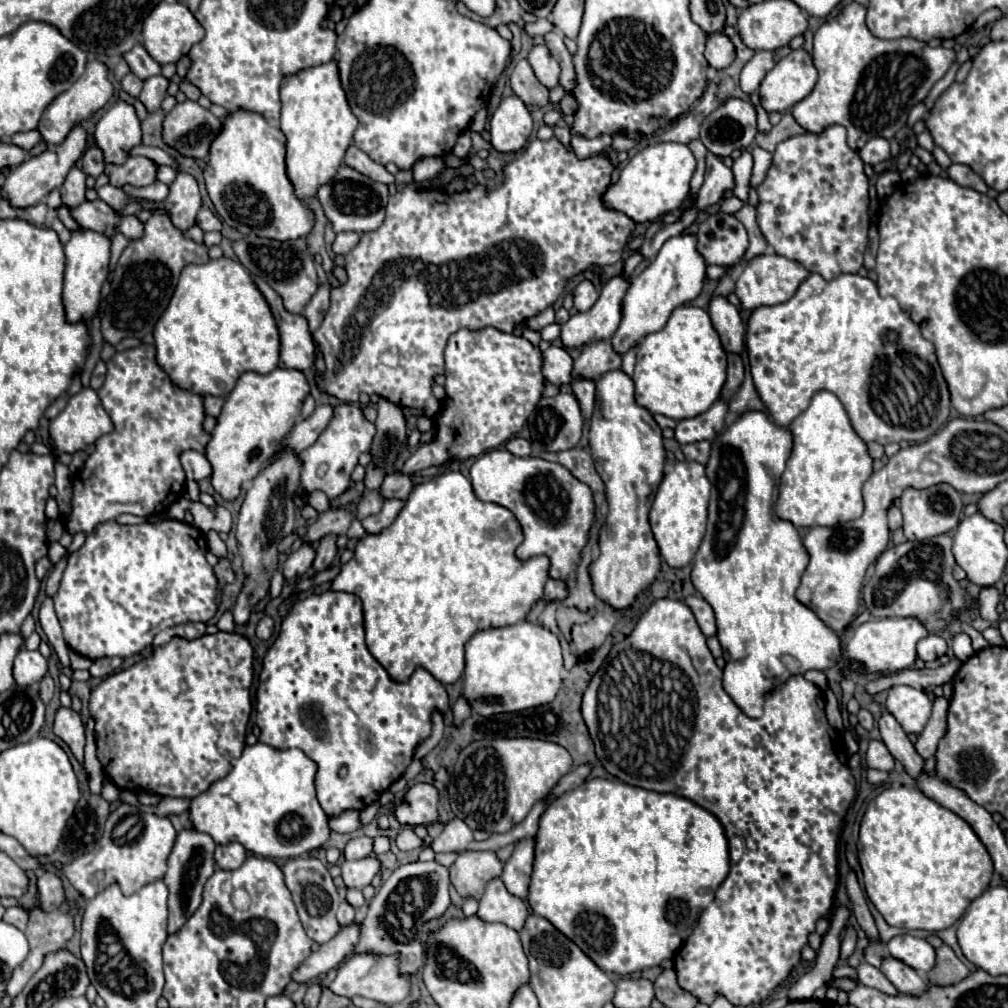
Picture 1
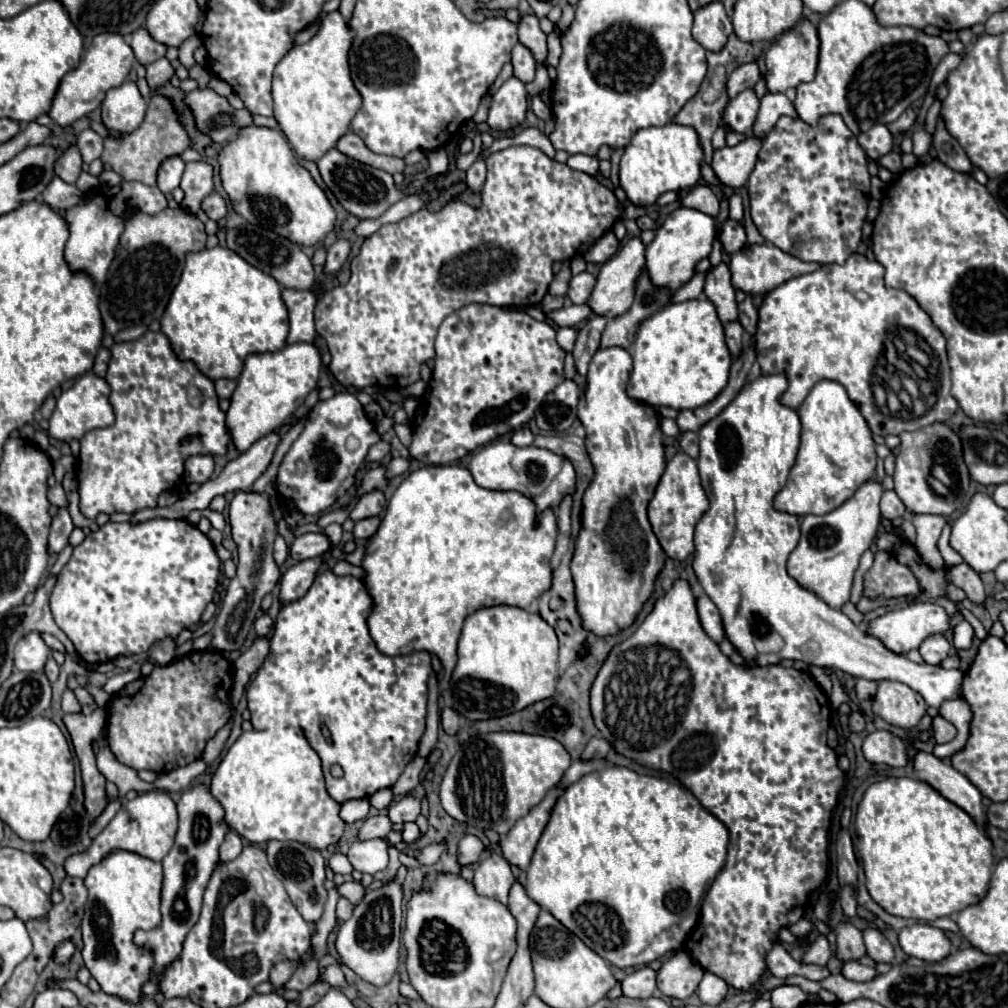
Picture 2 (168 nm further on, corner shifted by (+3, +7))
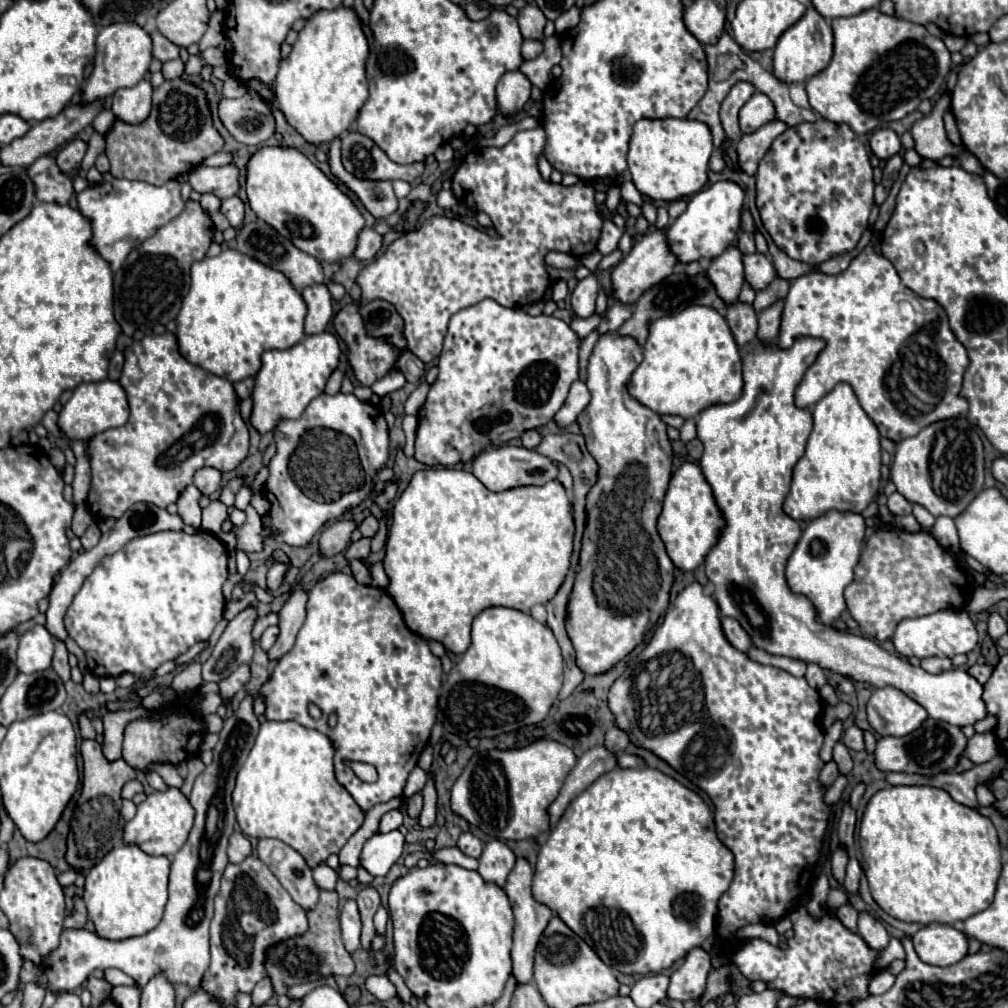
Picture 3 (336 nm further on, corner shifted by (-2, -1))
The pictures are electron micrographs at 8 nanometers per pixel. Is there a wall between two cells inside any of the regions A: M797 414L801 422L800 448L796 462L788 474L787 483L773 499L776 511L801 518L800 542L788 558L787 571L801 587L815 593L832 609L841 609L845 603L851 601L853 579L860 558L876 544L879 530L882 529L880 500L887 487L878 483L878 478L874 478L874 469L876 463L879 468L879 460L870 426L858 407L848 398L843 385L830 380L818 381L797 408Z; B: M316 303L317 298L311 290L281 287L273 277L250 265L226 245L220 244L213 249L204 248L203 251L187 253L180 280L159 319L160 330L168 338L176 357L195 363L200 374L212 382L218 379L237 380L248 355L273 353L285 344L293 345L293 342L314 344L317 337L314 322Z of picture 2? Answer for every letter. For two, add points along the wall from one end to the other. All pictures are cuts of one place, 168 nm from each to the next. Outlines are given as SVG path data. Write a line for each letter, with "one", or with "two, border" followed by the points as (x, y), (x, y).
A: two, border (874, 478), (867, 480), (851, 496), (832, 510), (824, 514), (806, 514), (801, 518)
B: two, border (282, 287), (280, 295), (288, 320), (286, 343)

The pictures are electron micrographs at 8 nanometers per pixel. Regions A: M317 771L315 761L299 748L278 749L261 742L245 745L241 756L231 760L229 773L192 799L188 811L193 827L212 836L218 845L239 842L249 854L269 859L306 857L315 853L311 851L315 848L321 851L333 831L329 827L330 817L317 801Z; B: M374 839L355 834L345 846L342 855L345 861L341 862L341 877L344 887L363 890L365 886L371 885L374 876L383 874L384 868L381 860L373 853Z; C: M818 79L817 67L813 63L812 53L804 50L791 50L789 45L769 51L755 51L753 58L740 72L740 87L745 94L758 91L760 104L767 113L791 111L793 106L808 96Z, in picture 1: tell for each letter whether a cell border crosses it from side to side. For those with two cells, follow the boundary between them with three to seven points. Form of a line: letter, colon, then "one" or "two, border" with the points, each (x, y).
A: one
B: two, border (373, 854), (371, 853), (359, 859), (345, 859)
C: two, border (791, 51), (766, 73), (757, 88), (758, 90)

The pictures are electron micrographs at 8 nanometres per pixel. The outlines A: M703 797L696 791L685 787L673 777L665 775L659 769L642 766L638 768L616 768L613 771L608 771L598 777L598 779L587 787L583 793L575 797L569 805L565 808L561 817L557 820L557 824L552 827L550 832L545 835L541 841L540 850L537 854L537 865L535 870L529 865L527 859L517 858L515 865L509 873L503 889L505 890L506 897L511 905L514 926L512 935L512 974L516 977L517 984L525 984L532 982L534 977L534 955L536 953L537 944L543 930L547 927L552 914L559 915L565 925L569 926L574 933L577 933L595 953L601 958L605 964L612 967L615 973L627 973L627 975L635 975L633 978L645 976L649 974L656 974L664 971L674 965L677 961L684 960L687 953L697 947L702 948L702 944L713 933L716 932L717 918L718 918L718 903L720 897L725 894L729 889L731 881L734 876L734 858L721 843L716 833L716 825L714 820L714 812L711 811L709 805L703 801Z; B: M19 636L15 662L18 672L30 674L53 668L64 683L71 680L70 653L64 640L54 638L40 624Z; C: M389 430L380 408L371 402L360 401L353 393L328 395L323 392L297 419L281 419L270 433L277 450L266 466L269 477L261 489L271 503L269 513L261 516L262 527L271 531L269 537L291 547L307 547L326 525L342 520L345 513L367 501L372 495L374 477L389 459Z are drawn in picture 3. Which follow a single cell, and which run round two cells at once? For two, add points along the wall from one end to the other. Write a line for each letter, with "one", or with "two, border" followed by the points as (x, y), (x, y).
A: two, border (534, 871), (531, 882), (532, 896), (544, 904), (552, 913)
B: two, border (54, 638), (51, 659), (52, 667)
C: one

